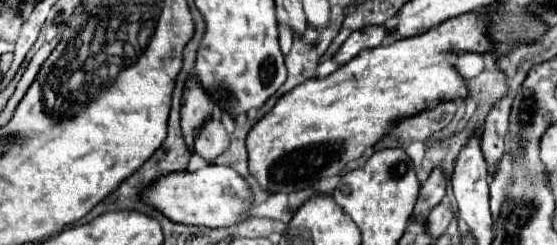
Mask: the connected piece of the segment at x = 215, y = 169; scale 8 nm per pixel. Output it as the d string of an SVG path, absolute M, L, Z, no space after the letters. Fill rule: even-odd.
M206 165L198 171L176 171L166 173L152 181L148 189L142 191L142 201L152 209L160 211L174 223L182 225L204 225L204 227L228 227L244 219L250 207L252 191L244 179L226 165Z

